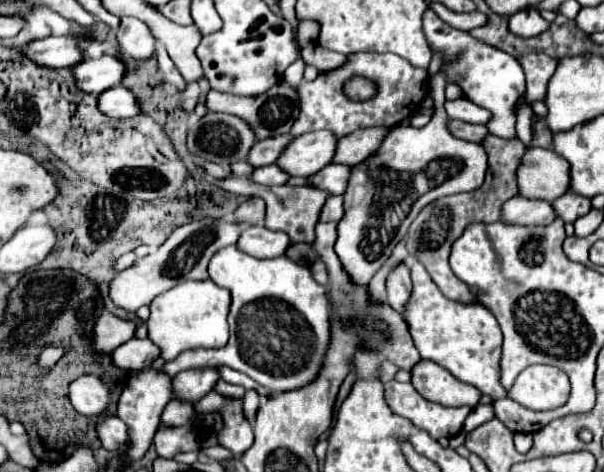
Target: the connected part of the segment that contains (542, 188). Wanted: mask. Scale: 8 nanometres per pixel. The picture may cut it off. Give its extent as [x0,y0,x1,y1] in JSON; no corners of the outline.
[515,148,569,200]

